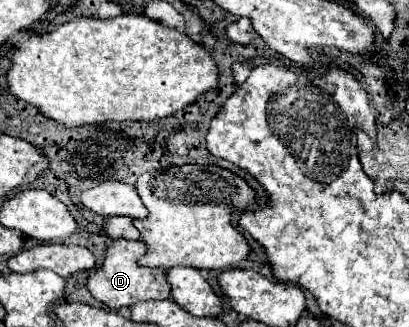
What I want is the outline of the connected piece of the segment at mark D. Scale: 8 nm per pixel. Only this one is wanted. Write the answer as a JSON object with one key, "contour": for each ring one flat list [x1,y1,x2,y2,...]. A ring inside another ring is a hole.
{"contour":[[112,240,108,244,108,248,106,248,106,256,104,256,102,266,88,276,86,286,88,286,90,294,98,302,106,304,112,310,120,310,120,308,132,306,132,304,142,302,142,300,164,300,164,298,170,298,170,286,166,282,166,270,136,266,136,260,142,254,144,254,144,242,140,242,140,240,136,240,136,242]]}

